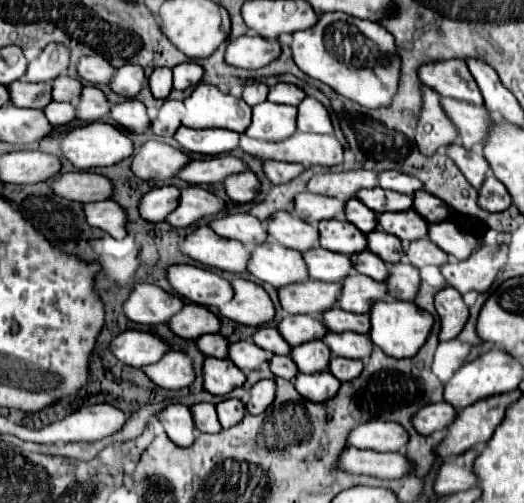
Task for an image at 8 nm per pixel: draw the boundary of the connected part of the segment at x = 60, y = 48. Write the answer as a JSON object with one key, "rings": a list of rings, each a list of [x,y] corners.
{"rings":[[[50,43],[40,57],[28,63],[28,69],[24,73],[24,79],[34,81],[54,81],[56,77],[64,75],[68,67],[68,49],[60,43]]]}

